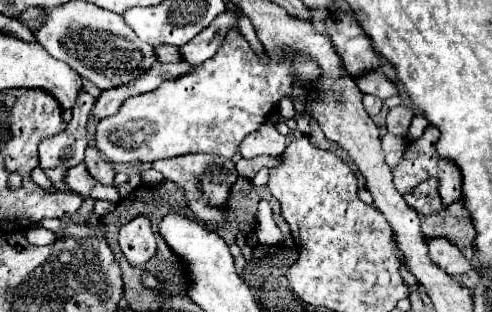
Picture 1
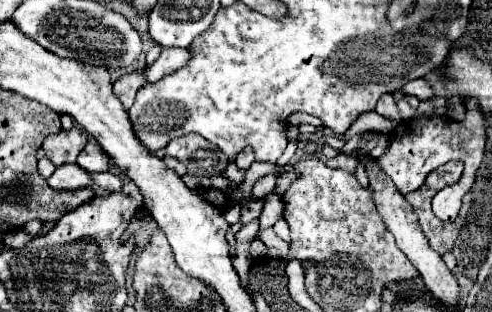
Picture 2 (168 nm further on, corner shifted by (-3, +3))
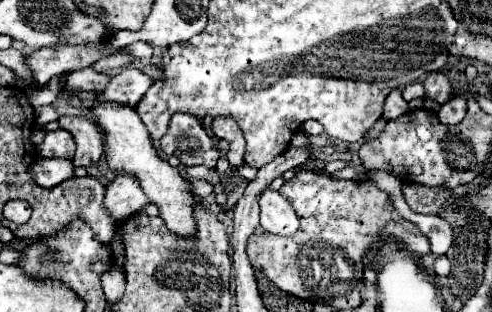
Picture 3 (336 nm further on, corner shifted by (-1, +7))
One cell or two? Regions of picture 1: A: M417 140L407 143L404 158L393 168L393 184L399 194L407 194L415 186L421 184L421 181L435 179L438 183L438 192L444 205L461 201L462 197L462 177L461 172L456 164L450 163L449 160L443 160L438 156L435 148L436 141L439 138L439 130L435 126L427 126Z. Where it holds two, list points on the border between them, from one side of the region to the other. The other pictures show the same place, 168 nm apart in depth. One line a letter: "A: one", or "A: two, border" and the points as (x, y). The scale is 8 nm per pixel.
A: one

